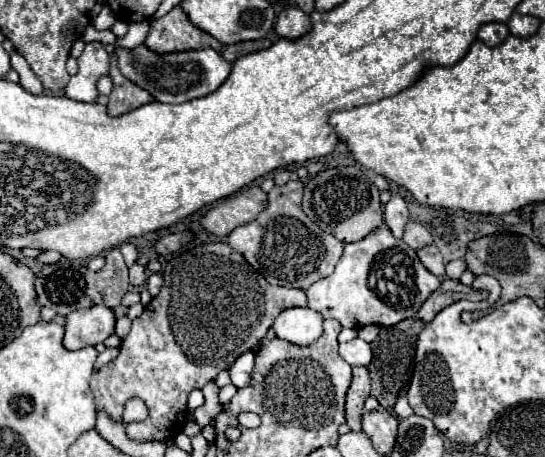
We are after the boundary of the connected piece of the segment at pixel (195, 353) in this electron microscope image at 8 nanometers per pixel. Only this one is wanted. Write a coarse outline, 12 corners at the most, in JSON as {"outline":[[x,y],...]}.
{"outline":[[229,243],[171,259],[119,357],[91,377],[97,409],[183,431],[187,397],[307,307]]}

